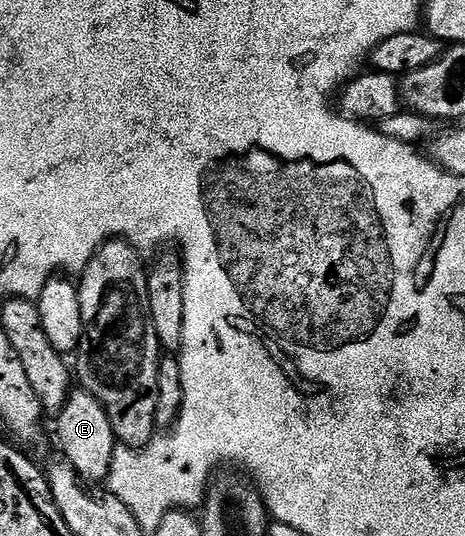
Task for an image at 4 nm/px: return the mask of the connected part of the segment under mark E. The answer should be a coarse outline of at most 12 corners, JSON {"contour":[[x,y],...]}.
{"contour":[[80,387],[55,418],[63,460],[107,482],[118,447],[104,404]]}

